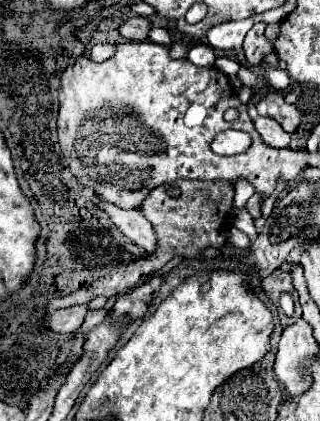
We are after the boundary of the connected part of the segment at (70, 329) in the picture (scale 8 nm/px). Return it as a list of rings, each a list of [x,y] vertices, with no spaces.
[[[75,305],[45,315],[45,323],[55,333],[75,333],[85,321],[85,315],[87,315],[87,305]]]

